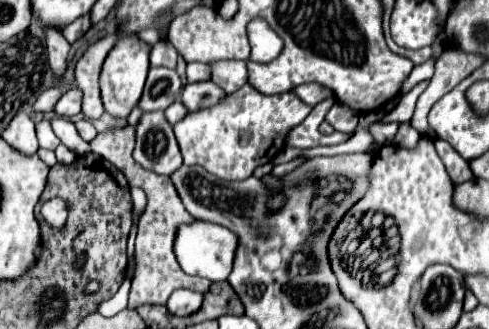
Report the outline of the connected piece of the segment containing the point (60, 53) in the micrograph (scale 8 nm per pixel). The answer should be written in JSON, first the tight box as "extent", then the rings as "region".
{"extent":[47,27,69,75],"region":[[[47,27],[47,53],[49,53],[49,65],[55,75],[63,75],[65,63],[67,63],[67,53],[69,53],[69,41],[63,37],[61,29],[57,27]]]}

